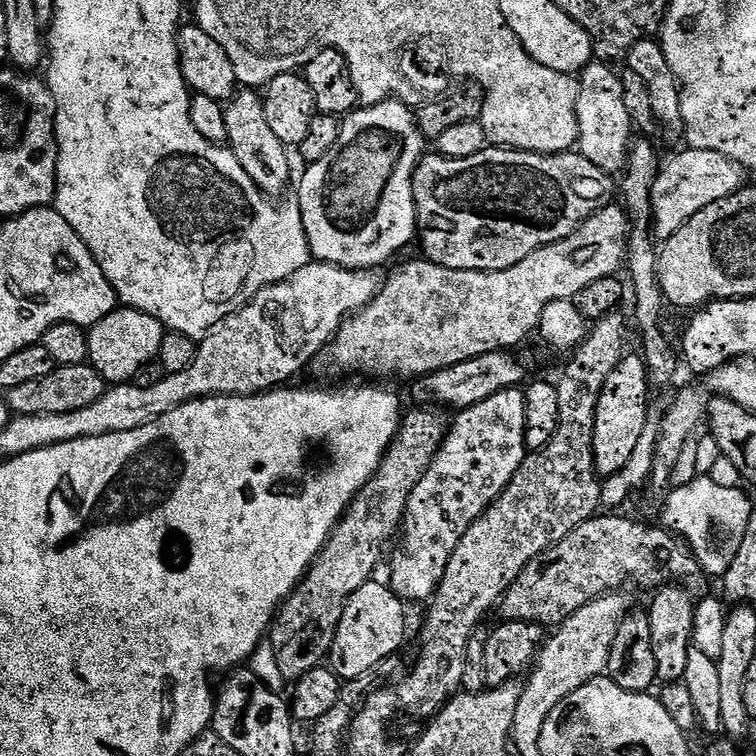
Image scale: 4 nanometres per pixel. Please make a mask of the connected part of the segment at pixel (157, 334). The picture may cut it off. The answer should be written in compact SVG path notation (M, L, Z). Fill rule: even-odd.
M120 306L115 312L106 314L102 322L87 329L87 334L90 346L88 363L94 370L98 370L98 374L102 374L105 382L113 385L135 381L138 370L159 357L166 329L162 322L158 322L158 318L139 312L137 308Z

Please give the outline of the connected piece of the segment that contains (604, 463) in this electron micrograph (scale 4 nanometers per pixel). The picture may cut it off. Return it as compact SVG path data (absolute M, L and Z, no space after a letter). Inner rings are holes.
M625 354L618 366L614 366L614 374L606 378L606 386L602 386L594 414L594 462L597 476L607 478L618 474L622 466L630 462L630 454L634 454L638 438L642 438L642 430L649 424L648 392L648 367L644 365L643 355Z

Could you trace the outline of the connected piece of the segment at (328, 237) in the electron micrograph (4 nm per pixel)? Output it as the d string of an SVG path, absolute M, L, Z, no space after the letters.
M399 98L357 107L343 117L334 150L303 169L304 177L294 196L295 203L300 206L313 261L349 268L352 272L380 270L387 260L394 259L411 240L413 243L417 239L412 179L420 159L426 154L424 147L426 141L416 125L416 112Z

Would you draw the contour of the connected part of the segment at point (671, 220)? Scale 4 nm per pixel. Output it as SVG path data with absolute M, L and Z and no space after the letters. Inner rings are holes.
M688 146L685 152L672 156L660 165L660 172L652 187L652 223L657 237L667 238L674 235L698 210L730 198L730 194L745 187L746 172L736 161L718 154L714 150L702 150Z

